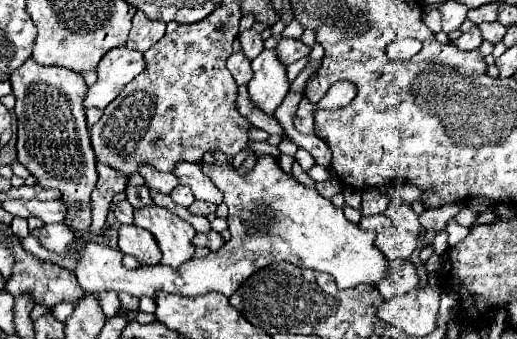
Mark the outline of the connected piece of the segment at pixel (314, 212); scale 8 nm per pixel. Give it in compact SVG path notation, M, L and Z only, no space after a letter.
M256 155L256 165L246 175L240 175L232 161L228 161L228 165L204 163L200 167L204 169L204 175L224 193L224 203L230 209L230 241L208 257L188 259L176 269L166 265L148 265L134 271L122 265L118 249L88 241L78 245L78 263L72 269L86 293L124 291L134 297L154 297L156 291L168 291L194 297L216 291L230 297L252 273L278 261L330 273L340 289L356 287L360 283L376 285L388 273L390 261L376 251L374 233L350 223L342 209L336 209L316 189L308 189L292 175L284 173L276 157Z

